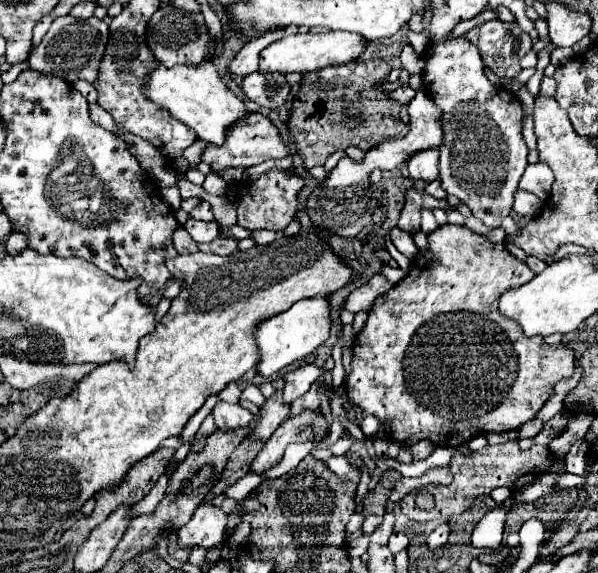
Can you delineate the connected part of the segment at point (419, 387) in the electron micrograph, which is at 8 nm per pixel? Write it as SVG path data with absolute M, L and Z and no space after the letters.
M454 224L440 226L436 232L432 232L428 236L428 242L430 242L428 252L418 254L412 260L412 266L410 266L410 272L406 274L406 278L400 280L398 286L394 286L386 296L378 298L374 308L370 310L368 324L356 336L356 342L352 346L352 354L354 354L352 356L352 370L344 378L344 390L346 390L348 398L350 398L350 402L354 406L362 408L364 416L372 414L372 416L376 416L384 424L388 424L388 420L390 420L390 440L398 442L400 446L406 448L408 444L416 444L418 440L430 440L430 442L434 442L438 446L458 448L460 444L470 442L478 434L516 430L524 422L536 418L540 408L554 394L554 384L560 378L566 378L566 376L570 376L574 372L574 352L570 348L566 348L566 346L548 346L548 344L542 342L542 338L526 336L516 322L512 322L510 318L504 318L498 312L498 298L506 290L522 286L524 282L530 282L534 278L534 272L522 260L514 258L504 246L492 246L482 236L470 232L466 226L454 226Z

